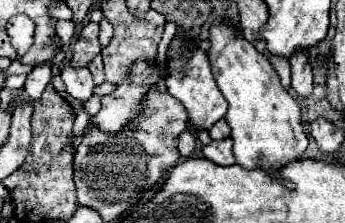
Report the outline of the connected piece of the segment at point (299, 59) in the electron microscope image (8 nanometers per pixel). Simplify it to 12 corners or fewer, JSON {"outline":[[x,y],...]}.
{"outline":[[305,52],[291,56],[291,88],[299,96],[313,90],[313,66]]}

